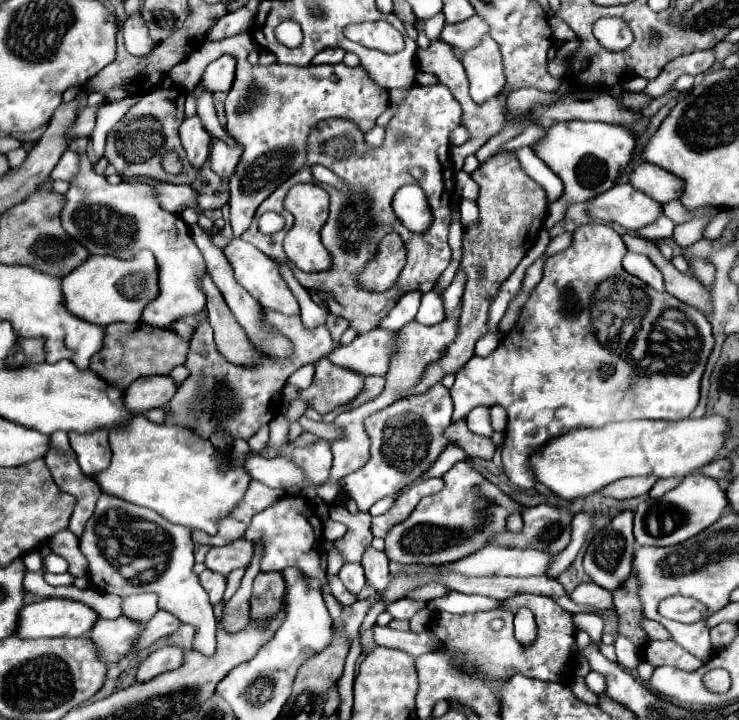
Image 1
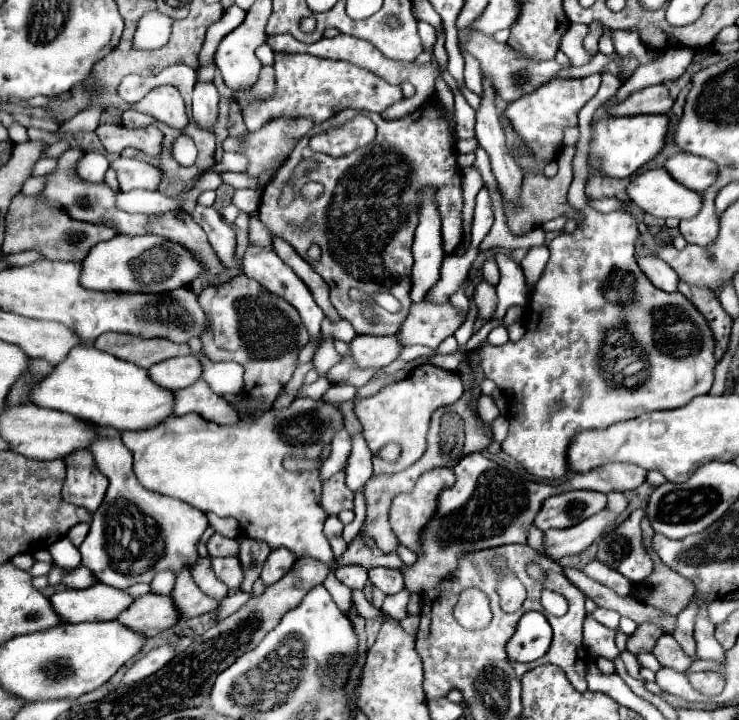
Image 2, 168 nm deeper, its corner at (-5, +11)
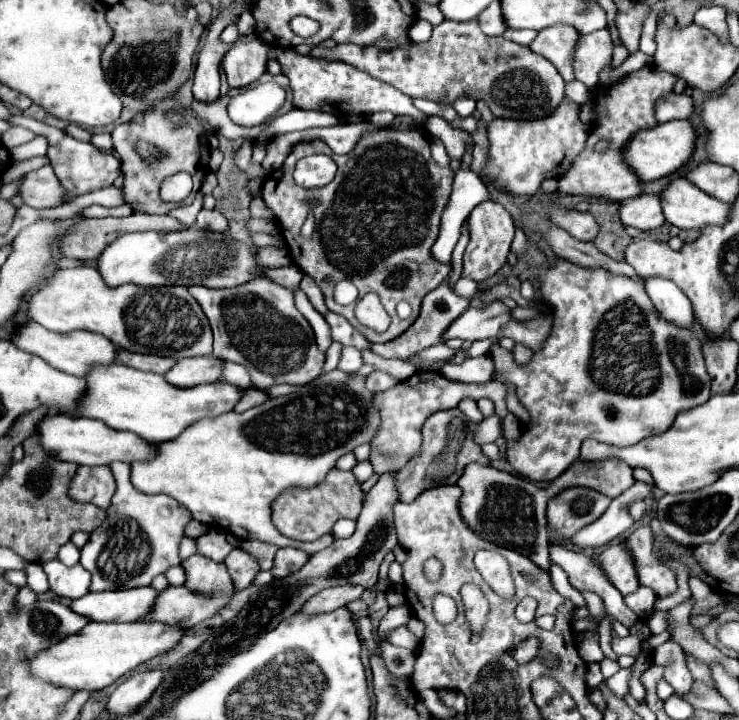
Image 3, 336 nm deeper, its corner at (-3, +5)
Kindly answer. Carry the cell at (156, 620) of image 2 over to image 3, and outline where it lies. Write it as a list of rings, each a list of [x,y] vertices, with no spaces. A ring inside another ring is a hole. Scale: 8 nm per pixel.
[[[166,587],[154,601],[152,611],[140,621],[158,621],[176,627],[194,627],[200,621],[212,617],[228,599],[224,597],[200,597],[186,587]]]

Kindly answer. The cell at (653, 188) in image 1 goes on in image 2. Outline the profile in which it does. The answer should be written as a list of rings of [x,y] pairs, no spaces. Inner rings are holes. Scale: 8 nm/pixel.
[[[688,153],[670,157],[666,161],[666,169],[678,183],[696,189],[698,193],[706,191],[714,185],[714,179],[718,179],[718,165],[714,165],[714,161]]]

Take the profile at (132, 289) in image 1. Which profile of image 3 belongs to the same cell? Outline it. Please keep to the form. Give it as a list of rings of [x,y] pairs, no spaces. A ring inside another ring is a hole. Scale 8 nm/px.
[[[186,229],[180,233],[140,233],[122,235],[116,243],[110,243],[96,259],[96,269],[108,287],[134,283],[140,287],[162,285],[204,285],[204,287],[234,287],[248,279],[262,275],[260,265],[254,259],[254,249],[238,241],[226,239],[226,235]]]

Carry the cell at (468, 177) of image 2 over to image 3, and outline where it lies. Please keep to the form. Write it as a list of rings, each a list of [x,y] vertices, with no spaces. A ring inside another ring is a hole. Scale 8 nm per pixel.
[[[446,277],[440,287],[436,287],[434,291],[430,291],[422,299],[418,319],[400,337],[396,337],[396,339],[392,339],[388,343],[382,343],[382,345],[372,345],[370,351],[384,357],[384,359],[408,359],[414,353],[418,353],[418,351],[422,351],[422,349],[426,349],[430,345],[440,343],[440,331],[444,331],[444,327],[448,327],[448,323],[452,323],[452,319],[456,319],[456,315],[462,315],[468,309],[468,305],[470,305],[470,301],[458,297],[450,287],[450,277]]]

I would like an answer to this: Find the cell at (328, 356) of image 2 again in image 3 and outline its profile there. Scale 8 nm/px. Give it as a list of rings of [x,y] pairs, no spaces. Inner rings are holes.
[[[342,347],[342,355],[340,355],[340,363],[338,363],[340,371],[352,373],[352,371],[360,369],[362,365],[364,363],[362,363],[362,357],[360,357],[358,349],[354,349],[354,347]]]

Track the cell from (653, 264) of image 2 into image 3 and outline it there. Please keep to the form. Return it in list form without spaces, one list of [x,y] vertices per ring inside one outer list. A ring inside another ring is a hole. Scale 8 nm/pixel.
[[[646,277],[644,287],[660,315],[664,319],[672,319],[672,323],[682,327],[692,327],[692,303],[688,303],[688,297],[666,277]]]

